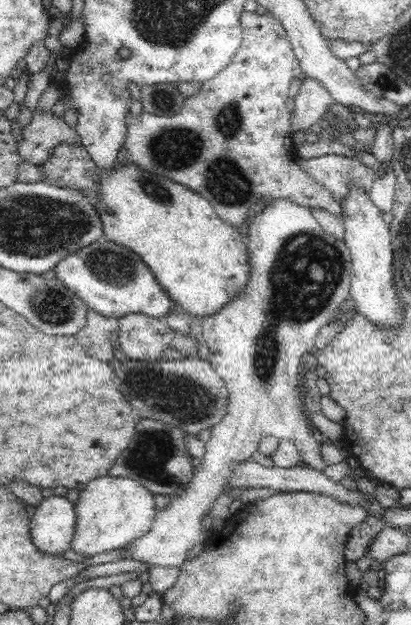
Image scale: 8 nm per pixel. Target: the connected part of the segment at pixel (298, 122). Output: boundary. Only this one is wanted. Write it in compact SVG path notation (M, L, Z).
M307 77L300 93L295 96L294 108L290 112L288 122L291 134L309 131L313 124L322 119L333 101L330 94L318 82Z

